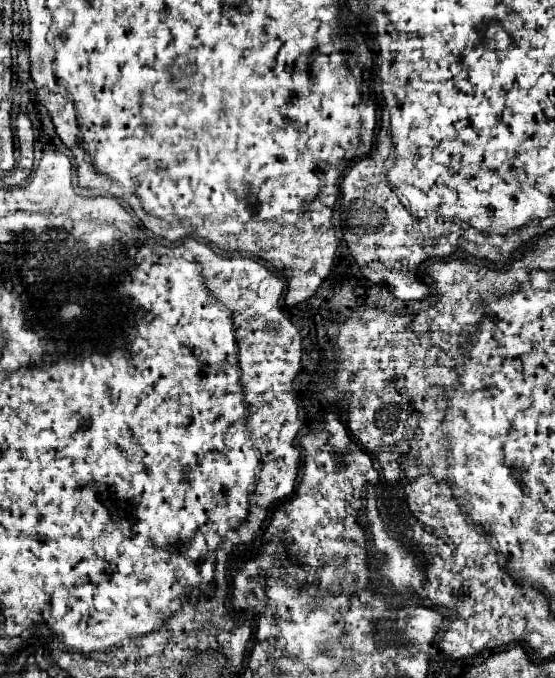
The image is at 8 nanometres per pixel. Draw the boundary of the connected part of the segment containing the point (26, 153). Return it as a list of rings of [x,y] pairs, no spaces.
[[[19,113],[15,119],[17,139],[19,139],[19,167],[31,167],[33,165],[33,127],[25,113]]]

